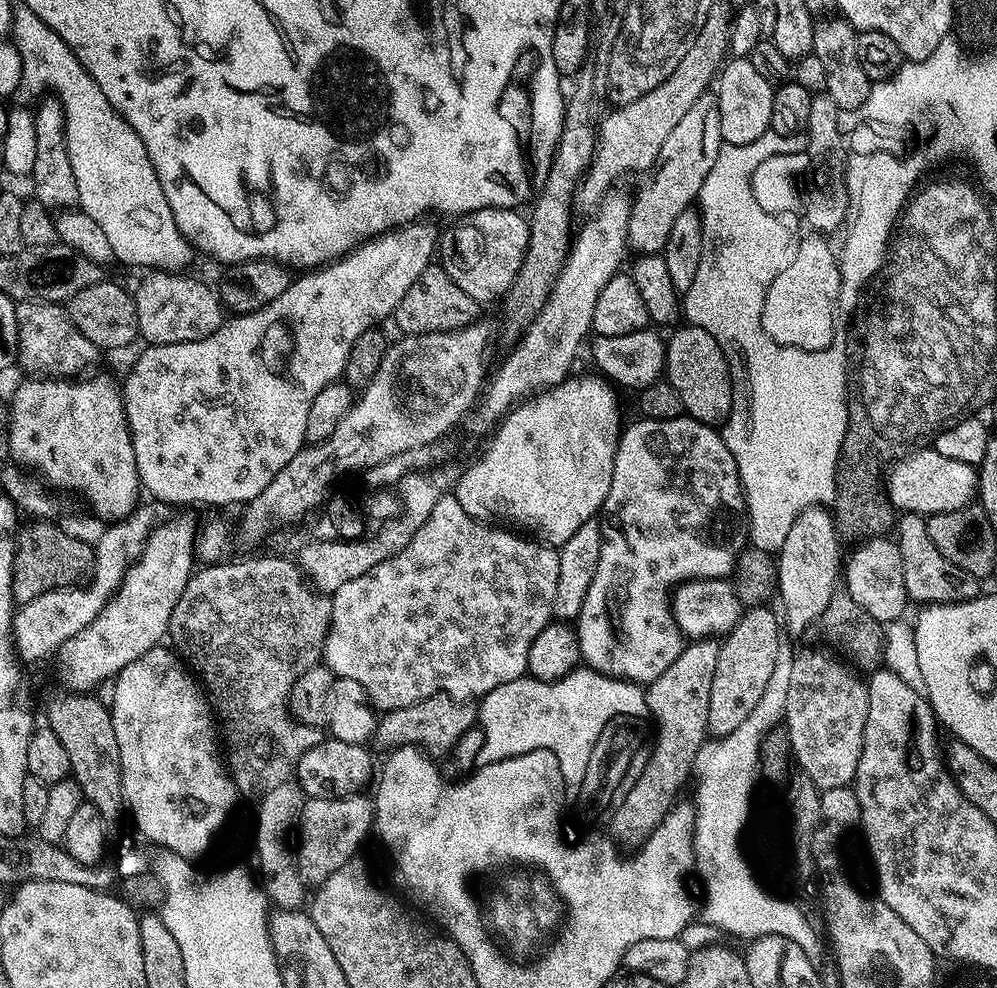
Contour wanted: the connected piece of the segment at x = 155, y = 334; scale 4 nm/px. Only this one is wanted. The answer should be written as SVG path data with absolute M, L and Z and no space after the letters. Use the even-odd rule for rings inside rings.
M152 270L137 288L134 288L136 313L138 314L138 336L145 345L177 344L194 342L214 334L226 319L219 295L212 292L200 280L178 275L172 270Z

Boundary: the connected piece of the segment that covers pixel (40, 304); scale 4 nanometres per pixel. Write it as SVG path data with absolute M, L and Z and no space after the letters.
M21 300L17 303L16 313L20 323L20 355L18 357L19 367L24 367L28 374L43 374L48 378L76 378L87 373L88 368L99 356L102 356L101 349L86 338L74 326L74 322L69 318L67 311L60 304L47 304L45 300Z

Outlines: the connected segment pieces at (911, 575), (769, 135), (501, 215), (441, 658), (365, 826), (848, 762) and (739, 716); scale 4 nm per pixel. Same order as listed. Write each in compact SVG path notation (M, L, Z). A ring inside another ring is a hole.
M916 512L903 513L895 521L894 539L902 554L902 574L906 574L906 590L909 601L916 603L917 600L917 605L920 606L957 604L981 595L981 581L975 576L966 574L966 570L954 566L954 562L942 558L942 550L938 550L938 546L934 546L934 542L930 542L928 521L925 517Z
M771 130L762 134L762 138L742 146L721 144L718 159L714 161L714 166L710 166L710 174L706 174L706 182L702 182L698 197L702 222L702 258L698 262L698 274L694 274L694 283L682 296L683 319L706 330L706 334L722 346L724 357L728 359L732 402L730 414L722 425L722 435L727 449L734 455L740 485L744 487L747 539L751 547L773 554L779 553L782 542L786 542L786 534L790 534L794 518L798 518L802 510L828 506L836 499L836 464L840 460L840 447L848 425L846 389L850 376L846 371L846 353L850 348L850 317L858 307L862 289L884 265L897 204L900 204L901 198L912 195L921 183L922 169L919 150L909 147L908 152L902 149L901 156L896 156L896 162L884 162L888 166L880 166L882 170L876 170L870 178L862 178L864 205L856 221L855 216L851 221L852 233L845 238L844 249L838 252L840 296L835 310L832 344L824 351L800 351L799 348L780 345L763 329L764 296L778 271L776 259L784 252L784 220L758 206L751 192L751 176L766 158L798 152L801 148L800 136L783 136Z
M483 208L473 212L465 212L453 228L443 229L438 240L438 260L446 270L448 277L470 294L470 298L487 302L496 300L507 294L520 273L520 267L524 261L524 255L528 249L528 220L520 217L521 213L515 208Z
M454 494L443 496L438 506L430 510L430 518L422 522L418 534L414 534L406 550L394 554L394 558L386 558L386 562L378 562L378 566L374 566L374 570L366 570L362 578L353 578L352 581L346 582L346 586L338 586L338 590L331 593L332 625L328 627L326 634L323 663L332 672L333 677L354 678L354 682L358 682L358 686L366 690L373 708L384 712L392 712L395 708L410 706L414 702L422 702L426 698L441 694L452 696L456 700L475 701L490 690L494 690L494 686L514 682L519 676L527 673L530 642L534 642L540 631L554 620L552 603L554 586L558 586L559 561L560 554L555 547L535 538L525 538L507 527L493 526L491 523L475 520L473 516L466 514L466 510L462 510L462 506L458 506L458 498Z
M367 795L335 796L333 800L317 800L308 798L300 812L298 832L300 828L300 849L294 852L296 868L305 886L319 886L334 874L346 862L357 855L360 843L367 838L368 832L374 828L374 804Z
M802 650L795 653L790 673L790 694L786 694L783 719L789 734L791 755L795 763L796 760L800 763L799 771L810 778L812 787L817 790L847 788L855 781L858 758L862 758L862 742L866 734L868 685L863 679L856 677L859 675L847 663L832 656L827 656L824 652Z
M752 606L723 637L718 650L718 666L714 666L714 682L710 682L708 730L713 737L722 738L730 734L730 730L738 730L738 725L750 715L750 710L758 706L758 698L762 698L762 690L766 690L766 682L770 682L774 670L781 629L768 606Z

